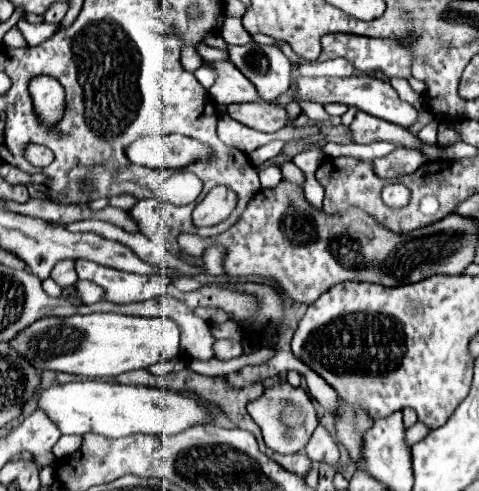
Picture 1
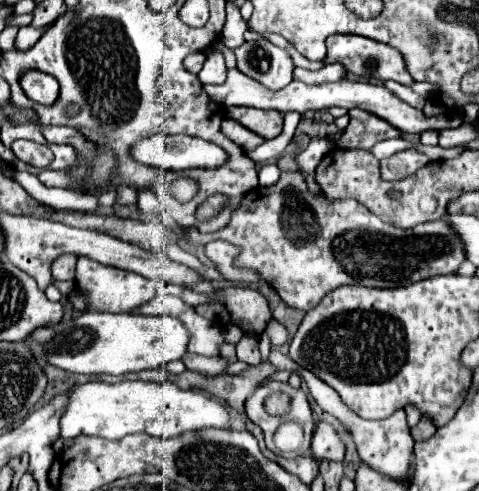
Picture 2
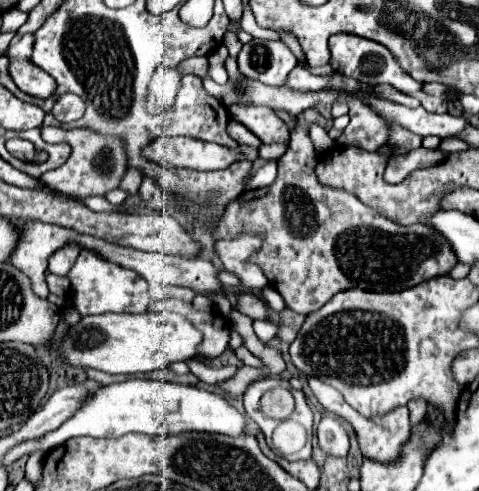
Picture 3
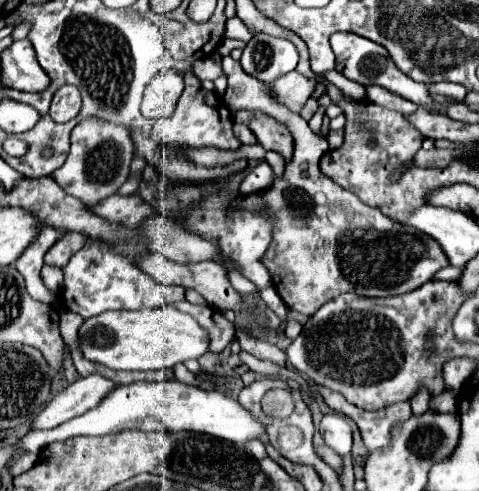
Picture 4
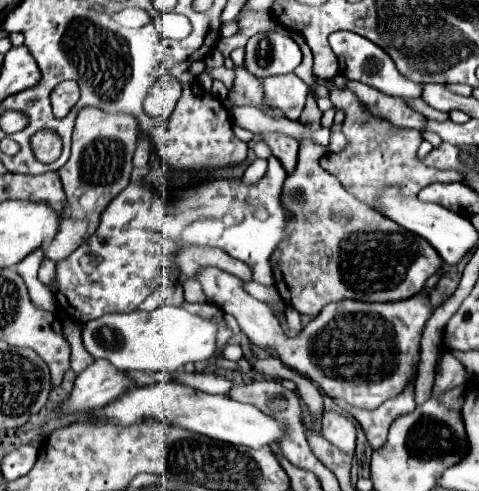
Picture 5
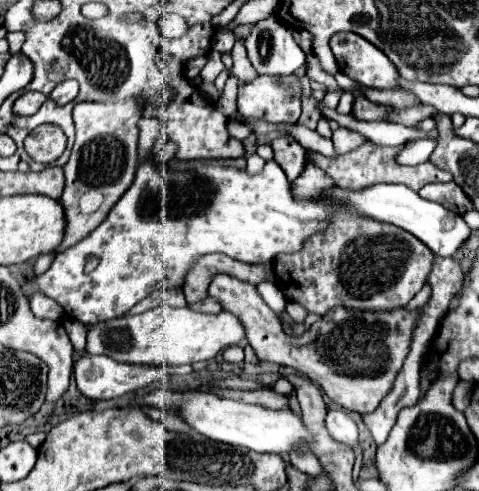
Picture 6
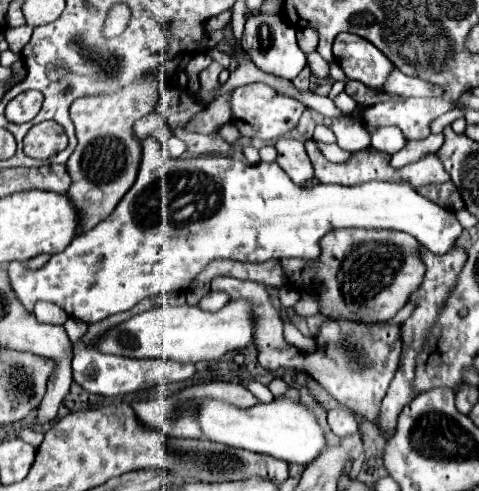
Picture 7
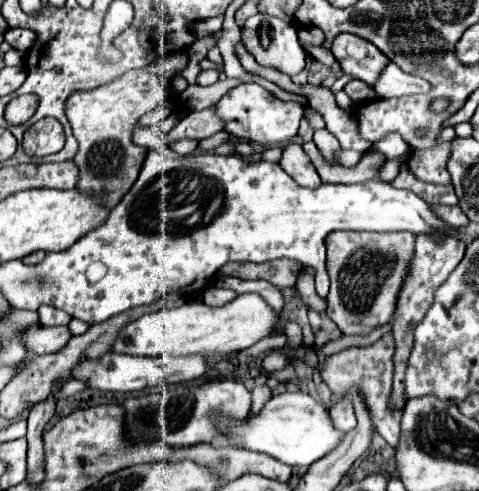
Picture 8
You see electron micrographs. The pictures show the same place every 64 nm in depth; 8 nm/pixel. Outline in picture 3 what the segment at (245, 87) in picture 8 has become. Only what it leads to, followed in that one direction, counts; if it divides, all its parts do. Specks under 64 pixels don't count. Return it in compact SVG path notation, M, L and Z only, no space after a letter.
M296 66L296 68L290 72L286 86L292 88L292 90L320 90L320 88L324 88L324 86L330 82L330 78L332 78L332 74L316 76L316 74L312 74L310 70Z

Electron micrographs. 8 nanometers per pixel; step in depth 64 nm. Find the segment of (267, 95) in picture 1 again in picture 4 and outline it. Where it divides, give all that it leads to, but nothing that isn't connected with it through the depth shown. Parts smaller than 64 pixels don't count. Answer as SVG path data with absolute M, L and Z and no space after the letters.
M268 34L254 36L242 52L240 66L246 74L272 84L272 80L288 74L298 64L298 52L292 42Z

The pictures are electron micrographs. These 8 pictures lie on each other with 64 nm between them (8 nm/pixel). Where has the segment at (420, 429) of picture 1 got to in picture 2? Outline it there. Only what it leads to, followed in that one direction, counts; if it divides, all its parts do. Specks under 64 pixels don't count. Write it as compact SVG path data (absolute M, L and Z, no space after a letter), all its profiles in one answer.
M422 418L410 432L412 432L412 438L414 438L416 442L418 442L418 440L428 440L428 438L436 432L436 426L430 424L430 420Z

